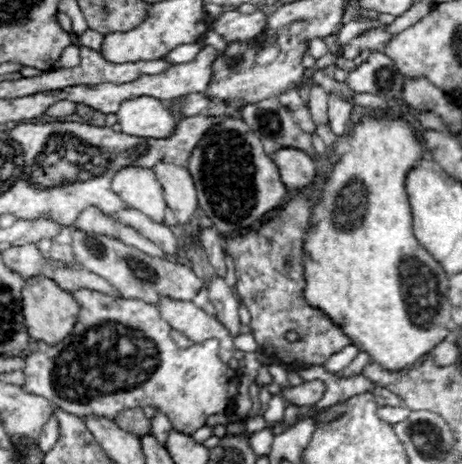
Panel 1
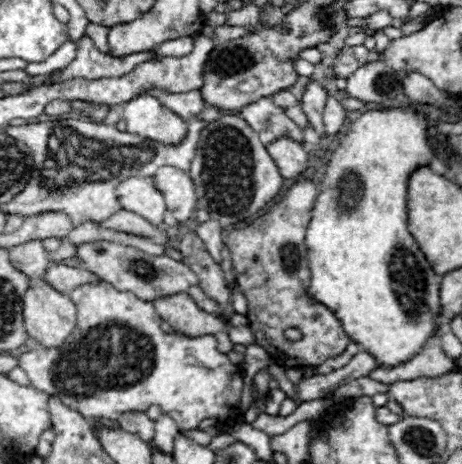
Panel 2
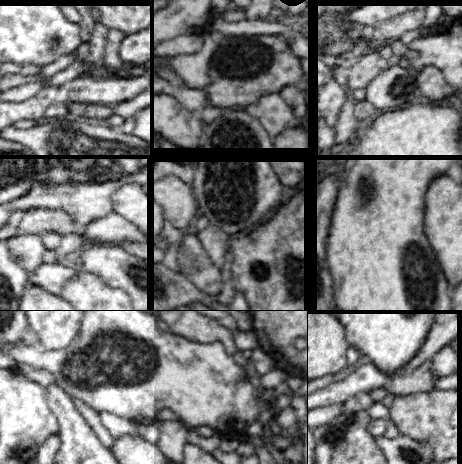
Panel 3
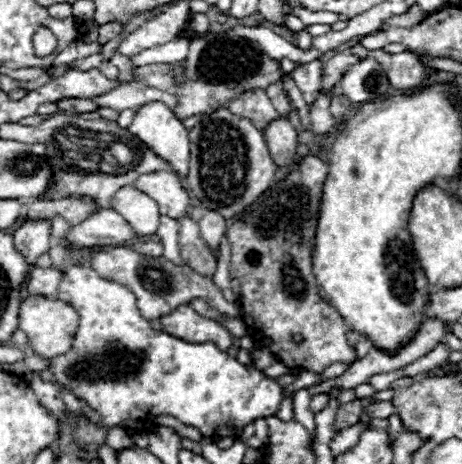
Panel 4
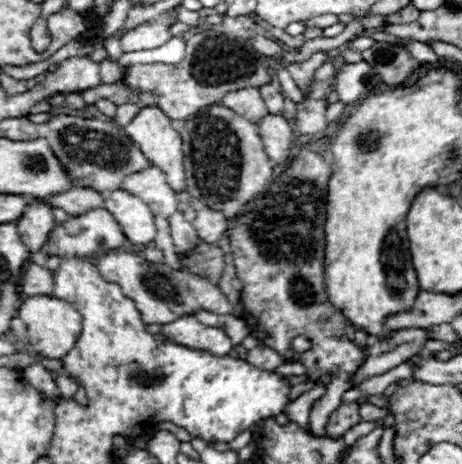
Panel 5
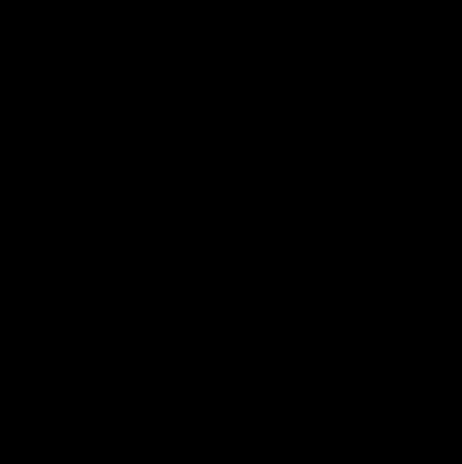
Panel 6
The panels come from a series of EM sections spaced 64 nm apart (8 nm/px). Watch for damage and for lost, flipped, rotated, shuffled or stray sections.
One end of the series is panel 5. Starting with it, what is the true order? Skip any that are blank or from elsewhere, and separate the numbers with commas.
5, 4, 3, 2, 1

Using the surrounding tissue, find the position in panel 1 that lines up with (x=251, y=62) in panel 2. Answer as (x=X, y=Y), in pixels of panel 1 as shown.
(x=253, y=59)

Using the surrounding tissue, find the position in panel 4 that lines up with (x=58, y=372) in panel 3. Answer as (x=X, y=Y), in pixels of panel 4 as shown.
(x=53, y=375)

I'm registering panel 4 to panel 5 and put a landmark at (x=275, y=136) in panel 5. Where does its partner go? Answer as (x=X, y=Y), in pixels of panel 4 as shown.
(x=276, y=133)

